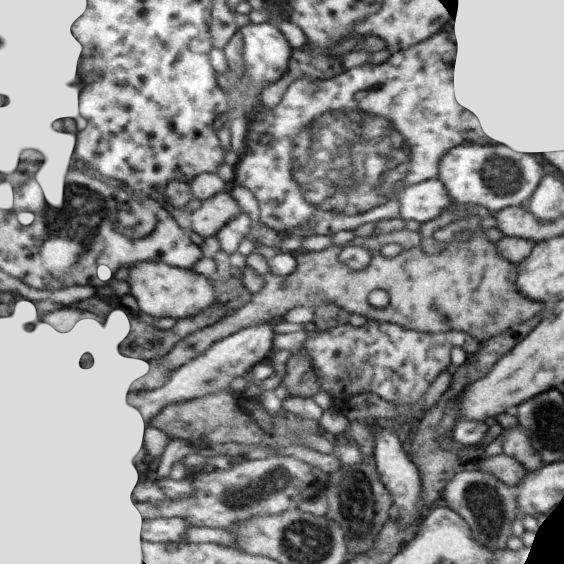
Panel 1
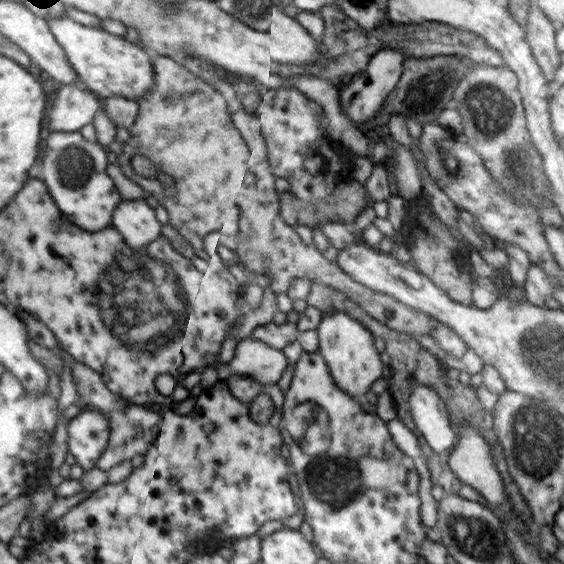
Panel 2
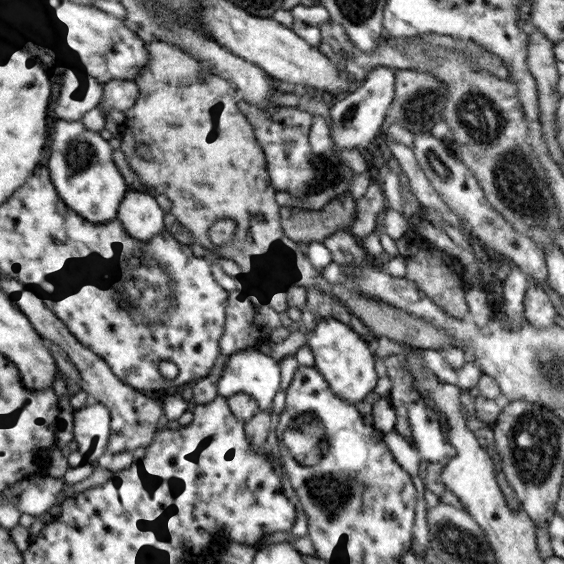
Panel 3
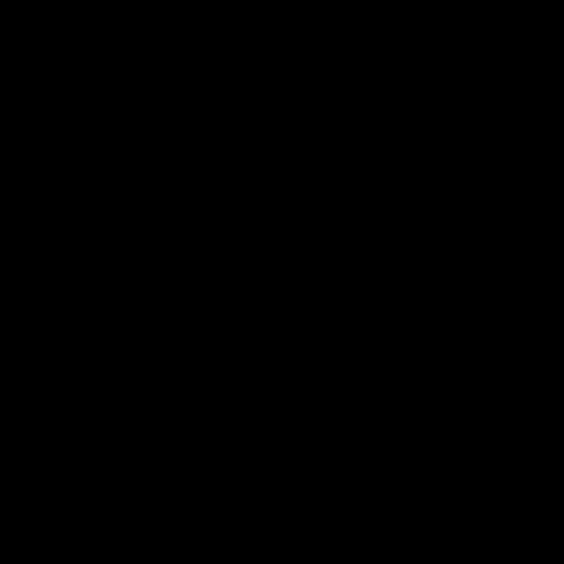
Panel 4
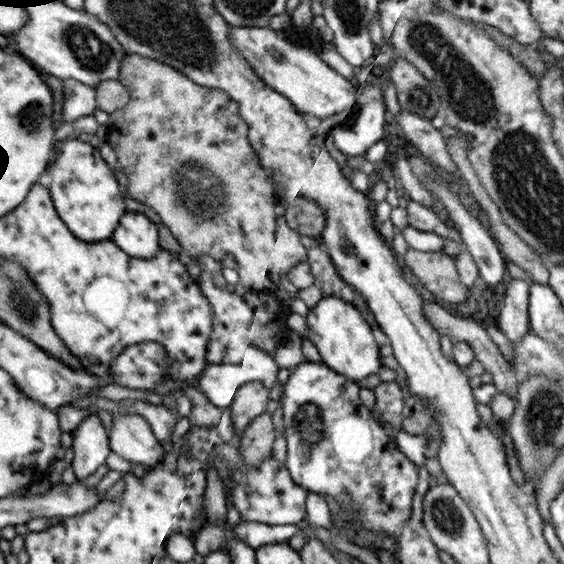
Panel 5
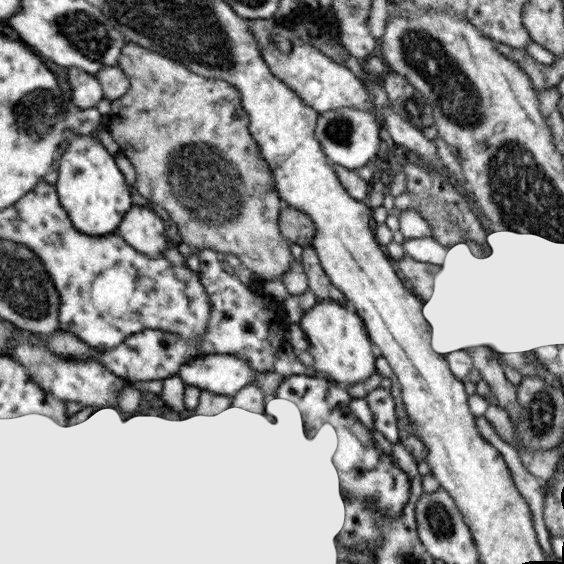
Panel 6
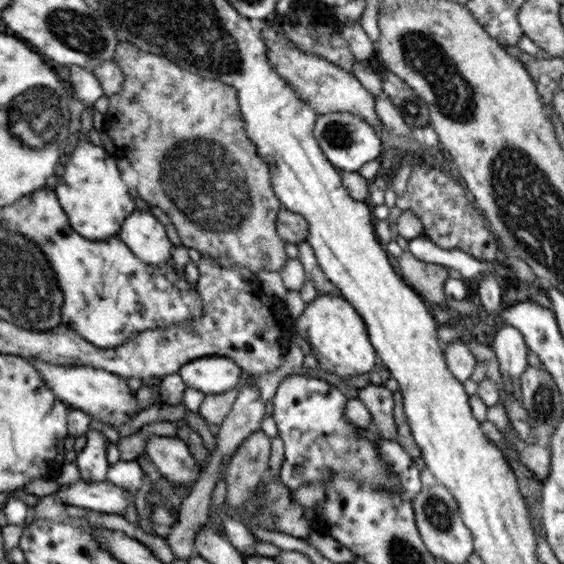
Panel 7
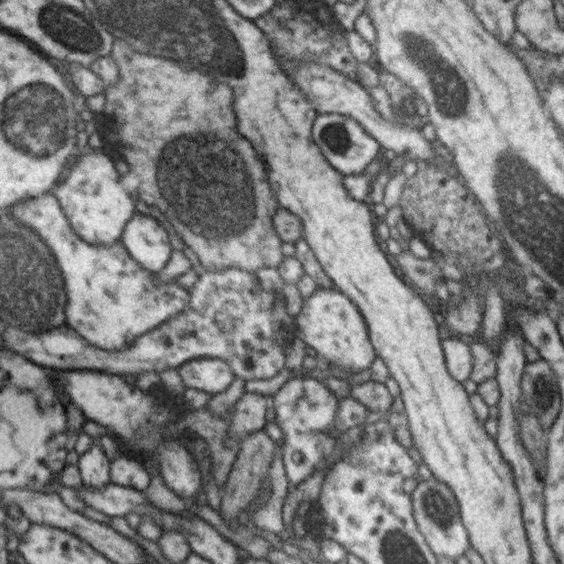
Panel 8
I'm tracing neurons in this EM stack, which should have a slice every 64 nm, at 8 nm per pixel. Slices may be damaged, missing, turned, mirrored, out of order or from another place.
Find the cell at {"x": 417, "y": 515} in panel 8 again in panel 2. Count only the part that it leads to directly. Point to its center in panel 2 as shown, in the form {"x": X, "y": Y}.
{"x": 473, "y": 538}

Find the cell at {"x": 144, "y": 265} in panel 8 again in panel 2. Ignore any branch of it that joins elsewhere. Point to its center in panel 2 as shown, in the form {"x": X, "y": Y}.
{"x": 134, "y": 220}

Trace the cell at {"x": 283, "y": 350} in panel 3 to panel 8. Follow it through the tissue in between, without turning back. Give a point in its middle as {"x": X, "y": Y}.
{"x": 330, "y": 321}

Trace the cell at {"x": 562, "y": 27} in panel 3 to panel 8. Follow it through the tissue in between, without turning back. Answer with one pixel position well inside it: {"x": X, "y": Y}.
{"x": 535, "y": 17}

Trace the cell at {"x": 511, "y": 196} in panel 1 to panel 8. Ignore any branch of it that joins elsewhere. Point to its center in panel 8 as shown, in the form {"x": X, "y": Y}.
{"x": 93, "y": 197}

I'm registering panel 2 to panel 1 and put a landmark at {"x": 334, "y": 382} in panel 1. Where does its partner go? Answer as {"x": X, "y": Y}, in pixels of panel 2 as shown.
{"x": 343, "y": 172}

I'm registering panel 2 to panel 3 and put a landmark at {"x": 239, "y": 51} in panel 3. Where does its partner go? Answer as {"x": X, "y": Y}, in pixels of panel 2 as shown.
{"x": 236, "y": 64}

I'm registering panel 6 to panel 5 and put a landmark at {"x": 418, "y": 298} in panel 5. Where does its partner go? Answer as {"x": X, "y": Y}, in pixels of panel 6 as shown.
{"x": 413, "y": 308}

